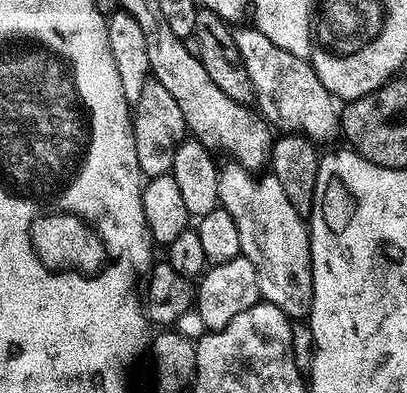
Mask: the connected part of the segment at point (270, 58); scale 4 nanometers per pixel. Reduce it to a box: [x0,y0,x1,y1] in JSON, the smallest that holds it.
[235,27,341,143]

